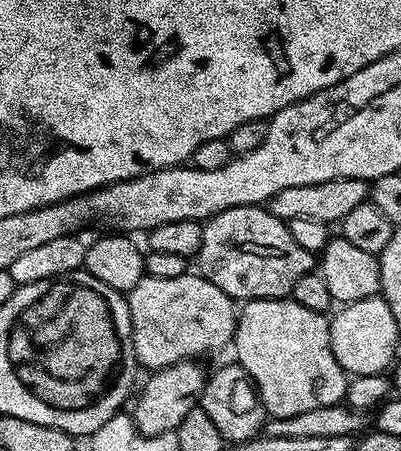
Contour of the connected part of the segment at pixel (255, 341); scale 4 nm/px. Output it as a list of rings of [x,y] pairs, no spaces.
[[[258,297],[242,305],[231,345],[237,348],[236,364],[243,366],[256,385],[270,418],[303,415],[303,411],[315,411],[315,407],[344,402],[350,378],[331,351],[326,314],[307,311],[291,299],[279,297]]]

